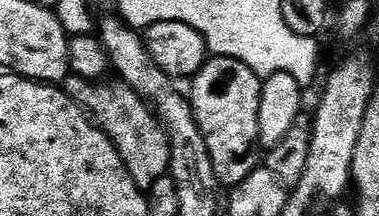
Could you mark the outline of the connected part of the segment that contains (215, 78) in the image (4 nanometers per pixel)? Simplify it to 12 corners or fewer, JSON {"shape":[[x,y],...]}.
{"shape":[[208,57],[189,101],[220,186],[261,162],[263,83]]}

